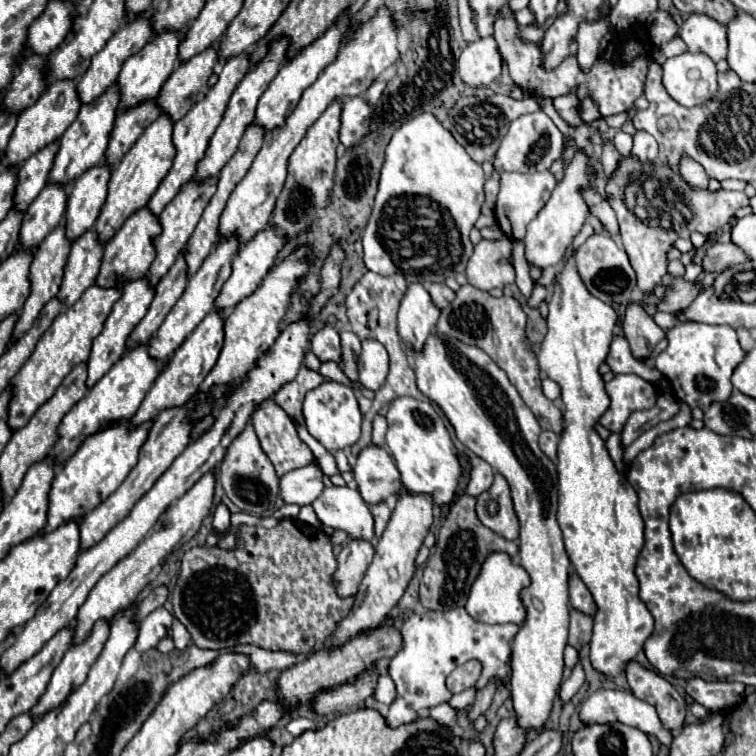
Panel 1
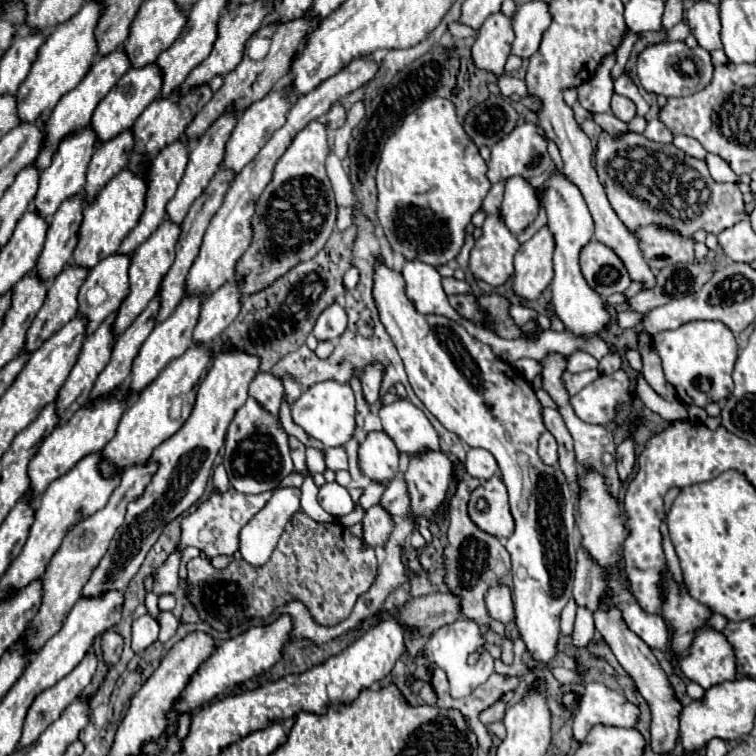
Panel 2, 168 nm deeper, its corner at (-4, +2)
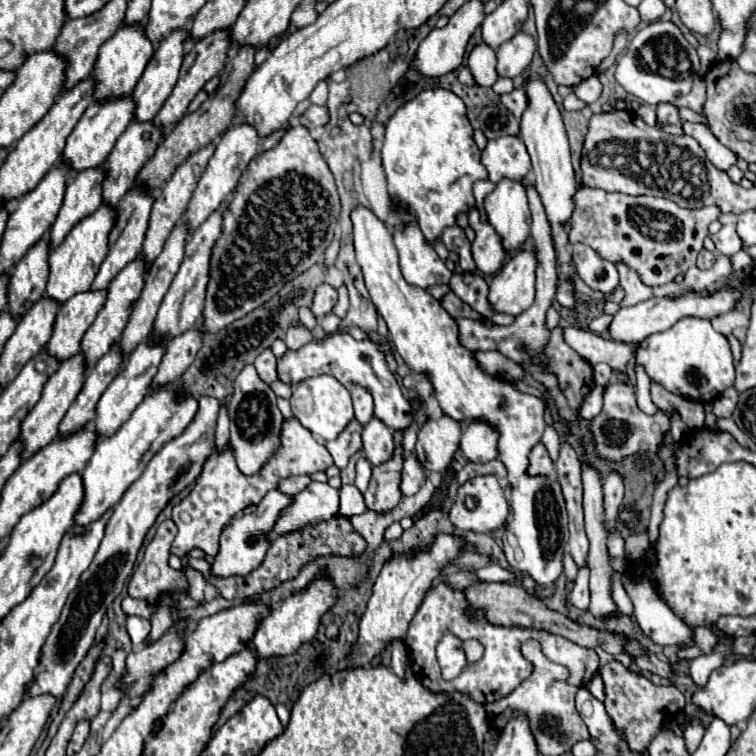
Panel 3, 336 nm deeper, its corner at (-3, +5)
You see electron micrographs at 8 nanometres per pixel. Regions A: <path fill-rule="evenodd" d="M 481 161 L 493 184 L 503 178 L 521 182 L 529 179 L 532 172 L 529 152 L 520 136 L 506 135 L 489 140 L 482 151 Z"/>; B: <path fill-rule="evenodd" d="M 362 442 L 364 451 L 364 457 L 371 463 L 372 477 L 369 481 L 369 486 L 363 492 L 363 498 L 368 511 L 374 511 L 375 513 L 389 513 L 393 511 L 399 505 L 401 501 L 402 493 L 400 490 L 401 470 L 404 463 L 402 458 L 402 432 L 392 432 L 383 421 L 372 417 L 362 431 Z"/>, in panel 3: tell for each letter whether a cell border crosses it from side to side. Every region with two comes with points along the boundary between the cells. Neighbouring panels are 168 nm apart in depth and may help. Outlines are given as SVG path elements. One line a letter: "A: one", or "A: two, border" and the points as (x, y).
A: one
B: two, border (393, 432), (395, 448), (391, 457), (382, 463), (372, 466)

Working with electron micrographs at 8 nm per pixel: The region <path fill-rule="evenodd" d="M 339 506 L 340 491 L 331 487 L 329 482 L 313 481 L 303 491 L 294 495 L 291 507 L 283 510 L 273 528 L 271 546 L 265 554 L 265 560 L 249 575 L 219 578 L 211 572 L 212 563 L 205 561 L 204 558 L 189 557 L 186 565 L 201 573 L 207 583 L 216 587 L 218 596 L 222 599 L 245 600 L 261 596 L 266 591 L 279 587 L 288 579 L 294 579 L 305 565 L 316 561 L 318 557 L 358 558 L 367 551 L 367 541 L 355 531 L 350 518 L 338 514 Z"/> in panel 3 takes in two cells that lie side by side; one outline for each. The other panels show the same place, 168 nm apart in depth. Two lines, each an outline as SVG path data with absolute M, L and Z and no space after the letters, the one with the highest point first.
M313 481L294 495L291 507L287 507L279 516L272 536L287 534L308 524L331 519L338 515L339 506L340 491L331 487L329 482Z
M338 514L331 517L331 519L308 524L287 534L274 536L263 563L247 576L230 575L230 577L219 578L219 576L211 572L212 563L205 561L204 558L189 557L186 565L201 573L207 583L216 587L218 596L222 599L245 600L261 596L266 591L269 592L279 587L281 583L288 581L288 579L294 579L305 565L316 561L318 557L358 558L367 551L367 547L367 541L355 531L355 528L351 525L350 518L342 517L341 514Z

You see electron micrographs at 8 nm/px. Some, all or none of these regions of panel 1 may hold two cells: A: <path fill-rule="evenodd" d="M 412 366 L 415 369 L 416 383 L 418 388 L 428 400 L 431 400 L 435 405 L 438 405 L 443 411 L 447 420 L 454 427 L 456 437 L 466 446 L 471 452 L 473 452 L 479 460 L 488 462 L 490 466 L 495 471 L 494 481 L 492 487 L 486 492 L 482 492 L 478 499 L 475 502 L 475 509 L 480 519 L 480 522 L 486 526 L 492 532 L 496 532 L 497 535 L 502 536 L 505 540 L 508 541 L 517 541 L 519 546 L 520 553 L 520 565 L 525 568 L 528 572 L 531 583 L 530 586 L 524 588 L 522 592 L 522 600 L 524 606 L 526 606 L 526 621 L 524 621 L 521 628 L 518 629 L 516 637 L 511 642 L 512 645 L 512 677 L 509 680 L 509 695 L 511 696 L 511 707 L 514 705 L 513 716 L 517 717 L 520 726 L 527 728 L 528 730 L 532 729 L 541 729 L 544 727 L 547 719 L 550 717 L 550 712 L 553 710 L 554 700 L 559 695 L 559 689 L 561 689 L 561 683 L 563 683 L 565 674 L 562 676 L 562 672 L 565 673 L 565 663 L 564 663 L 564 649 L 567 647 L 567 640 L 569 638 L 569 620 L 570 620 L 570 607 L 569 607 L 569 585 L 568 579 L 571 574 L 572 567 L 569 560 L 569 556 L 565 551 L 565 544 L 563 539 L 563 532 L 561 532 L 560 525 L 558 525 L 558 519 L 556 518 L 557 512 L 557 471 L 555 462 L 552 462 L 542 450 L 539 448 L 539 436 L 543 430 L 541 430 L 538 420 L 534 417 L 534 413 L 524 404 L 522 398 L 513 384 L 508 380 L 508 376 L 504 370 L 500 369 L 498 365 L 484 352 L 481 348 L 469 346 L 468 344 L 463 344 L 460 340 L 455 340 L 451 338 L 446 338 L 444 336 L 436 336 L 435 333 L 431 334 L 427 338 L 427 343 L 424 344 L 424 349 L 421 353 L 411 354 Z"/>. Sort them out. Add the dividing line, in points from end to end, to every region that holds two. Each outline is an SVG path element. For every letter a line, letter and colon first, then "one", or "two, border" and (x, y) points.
A: two, border (496, 472), (506, 480), (511, 491), (513, 509), (519, 522), (517, 541)

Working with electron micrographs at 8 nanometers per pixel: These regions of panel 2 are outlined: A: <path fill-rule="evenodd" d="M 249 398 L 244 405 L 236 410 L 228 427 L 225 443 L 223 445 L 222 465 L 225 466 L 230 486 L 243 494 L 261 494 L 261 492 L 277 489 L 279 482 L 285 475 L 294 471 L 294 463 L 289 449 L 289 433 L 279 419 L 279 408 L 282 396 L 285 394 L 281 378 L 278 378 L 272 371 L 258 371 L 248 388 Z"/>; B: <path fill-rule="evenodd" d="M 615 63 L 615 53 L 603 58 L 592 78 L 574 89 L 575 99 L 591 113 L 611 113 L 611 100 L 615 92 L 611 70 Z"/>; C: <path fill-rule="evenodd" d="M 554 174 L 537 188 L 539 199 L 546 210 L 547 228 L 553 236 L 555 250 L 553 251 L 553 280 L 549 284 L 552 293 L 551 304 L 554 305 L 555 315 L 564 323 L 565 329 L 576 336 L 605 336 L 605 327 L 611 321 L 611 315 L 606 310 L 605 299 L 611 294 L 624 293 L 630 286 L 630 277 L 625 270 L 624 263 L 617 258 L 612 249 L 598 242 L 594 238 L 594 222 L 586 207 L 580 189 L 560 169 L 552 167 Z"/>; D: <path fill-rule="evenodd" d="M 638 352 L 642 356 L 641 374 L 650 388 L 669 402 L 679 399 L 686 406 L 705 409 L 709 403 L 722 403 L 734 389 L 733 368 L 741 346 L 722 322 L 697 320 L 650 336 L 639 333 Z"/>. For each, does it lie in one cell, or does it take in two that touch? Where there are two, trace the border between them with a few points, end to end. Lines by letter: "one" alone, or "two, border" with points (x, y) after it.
A: two, border (249, 396), (252, 395), (264, 407), (278, 415)
B: one
C: two, border (593, 238), (579, 251), (578, 265), (584, 280), (604, 299)
D: two, border (651, 337), (651, 347), (659, 358), (660, 368), (665, 379), (675, 389), (677, 398)

